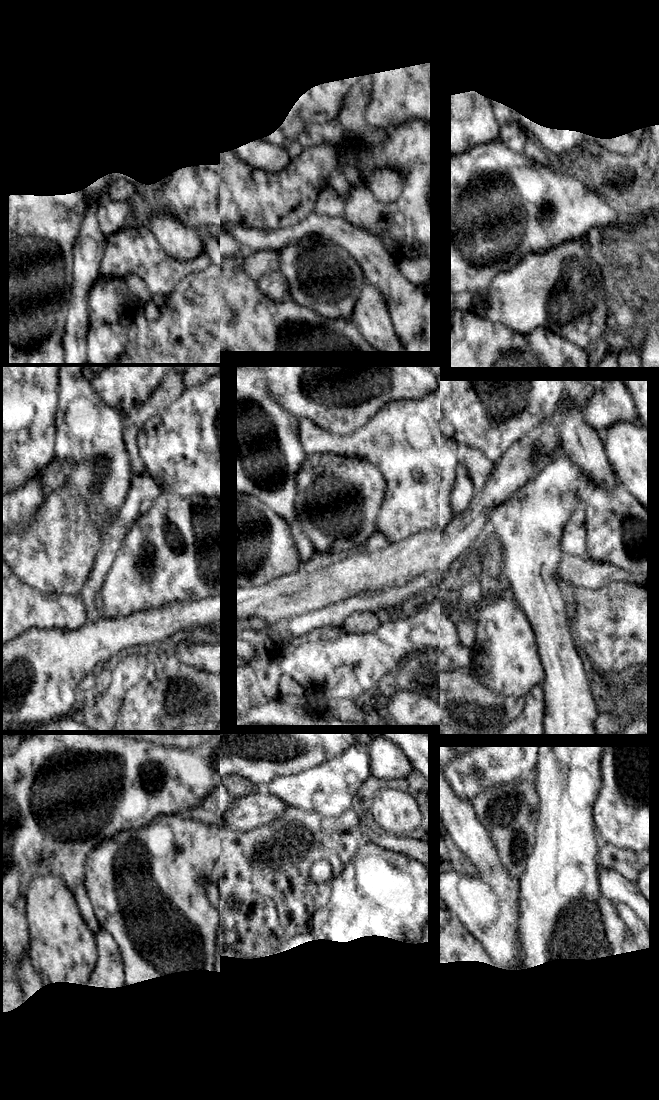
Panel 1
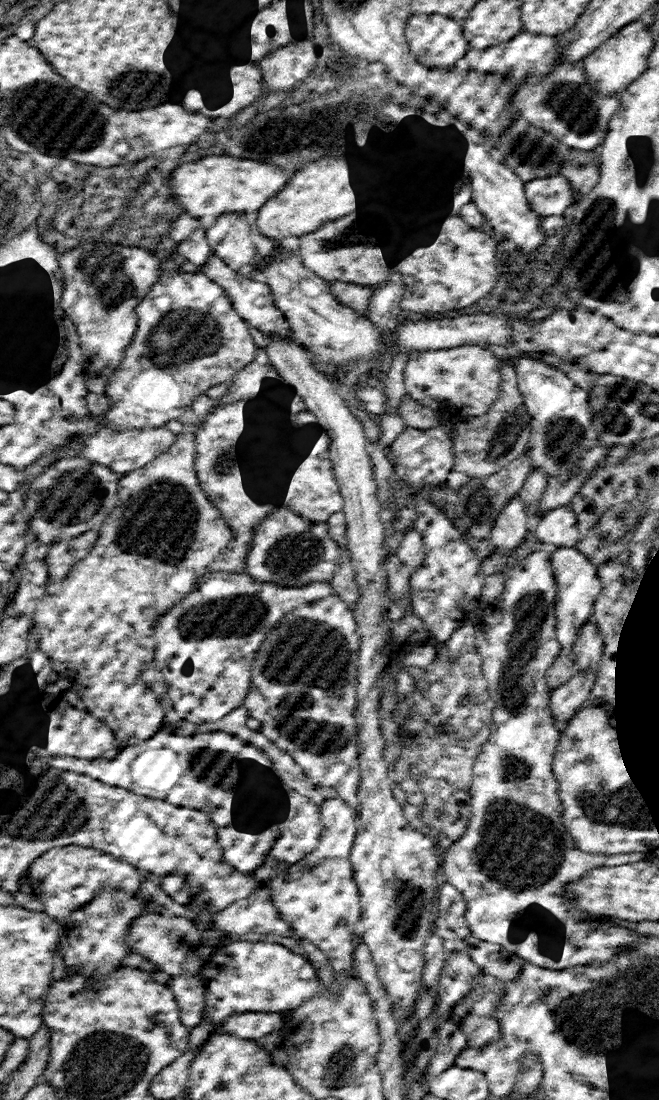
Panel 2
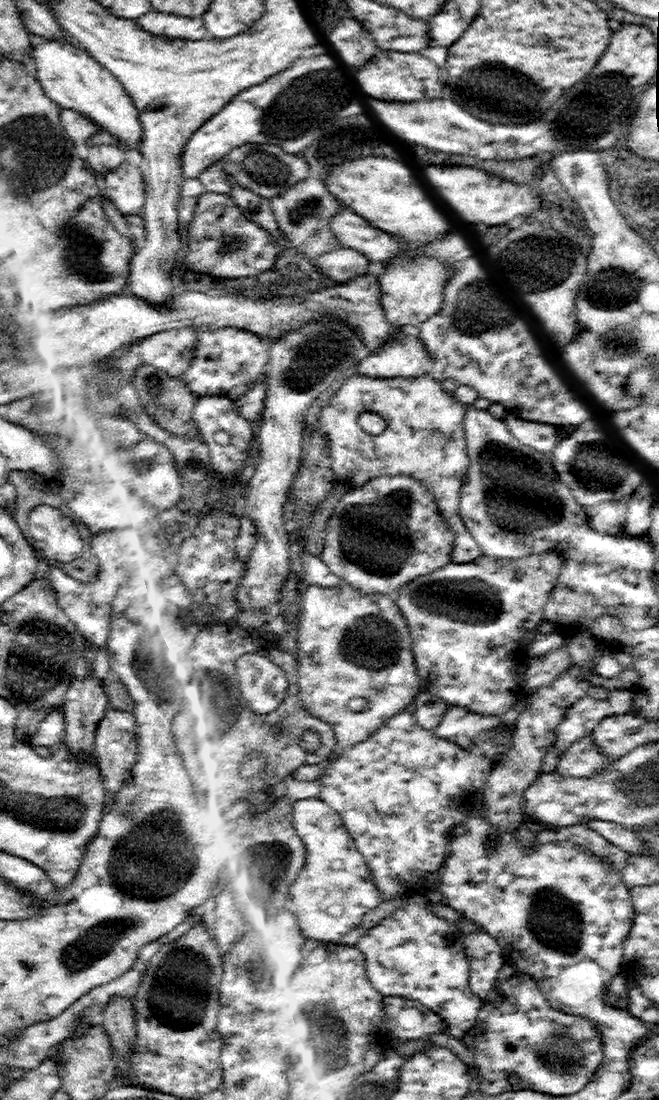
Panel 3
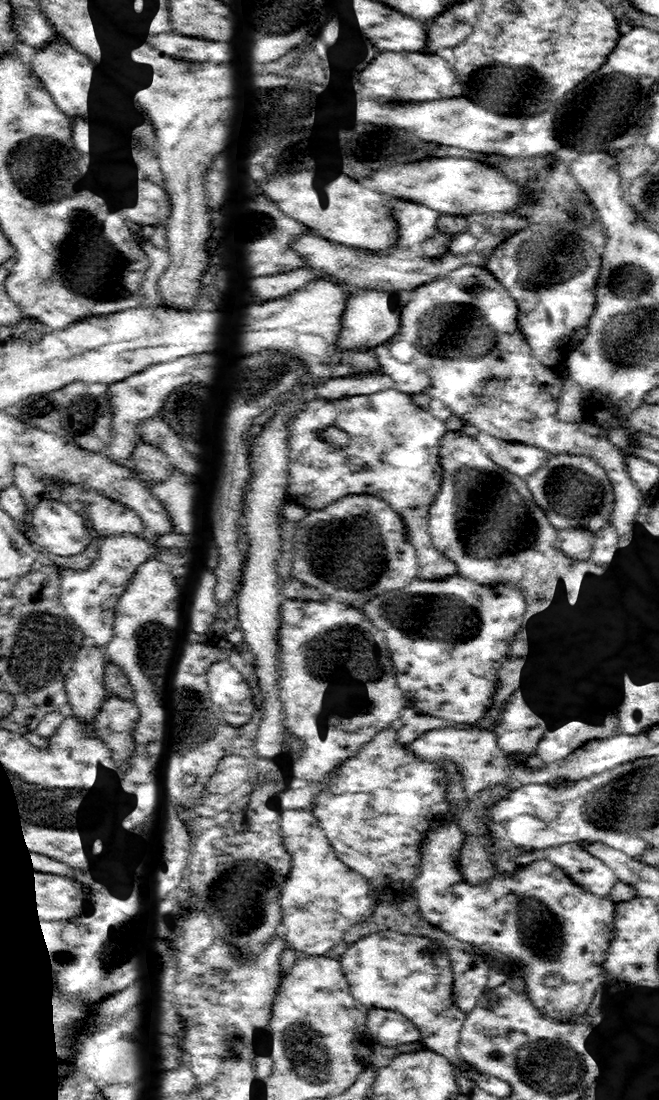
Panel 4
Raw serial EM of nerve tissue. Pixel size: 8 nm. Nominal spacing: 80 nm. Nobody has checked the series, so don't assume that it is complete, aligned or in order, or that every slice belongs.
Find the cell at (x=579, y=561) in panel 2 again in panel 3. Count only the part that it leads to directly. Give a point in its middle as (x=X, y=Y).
(x=88, y=604)

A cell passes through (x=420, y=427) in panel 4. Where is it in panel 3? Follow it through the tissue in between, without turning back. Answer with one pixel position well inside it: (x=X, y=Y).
(x=425, y=438)

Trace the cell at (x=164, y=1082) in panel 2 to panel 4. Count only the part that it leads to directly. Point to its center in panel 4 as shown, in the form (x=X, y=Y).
(x=388, y=970)

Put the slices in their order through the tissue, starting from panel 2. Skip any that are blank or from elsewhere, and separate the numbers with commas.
2, 1, 4, 3

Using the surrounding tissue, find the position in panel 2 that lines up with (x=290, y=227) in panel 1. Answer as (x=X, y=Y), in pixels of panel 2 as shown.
(x=22, y=518)

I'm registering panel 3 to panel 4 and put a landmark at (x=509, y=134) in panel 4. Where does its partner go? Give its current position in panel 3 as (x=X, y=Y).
(x=498, y=140)

